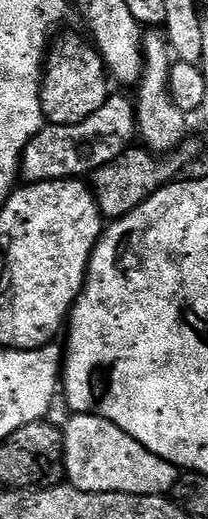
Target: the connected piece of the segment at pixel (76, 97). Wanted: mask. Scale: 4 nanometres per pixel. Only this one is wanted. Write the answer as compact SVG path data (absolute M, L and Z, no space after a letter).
M84 35L61 36L52 41L43 65L41 105L49 124L78 124L99 110L111 95L105 59Z

